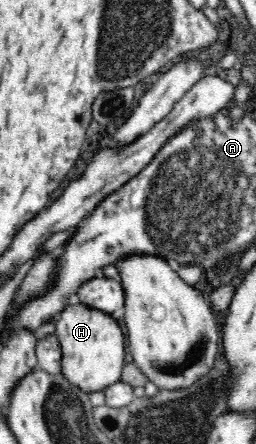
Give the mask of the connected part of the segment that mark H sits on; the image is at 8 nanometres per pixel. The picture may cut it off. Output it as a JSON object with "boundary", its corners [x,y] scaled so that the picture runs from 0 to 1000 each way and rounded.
{"boundary":[[[313,680],[234,703],[211,752],[238,779],[238,840],[273,865],[336,887],[359,887],[469,858],[492,797],[484,748],[430,707]]]}

